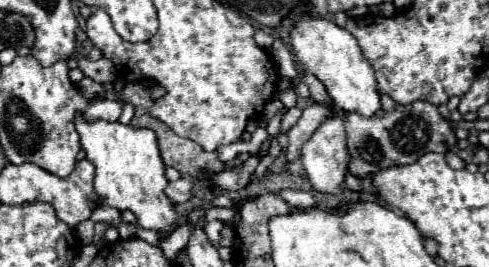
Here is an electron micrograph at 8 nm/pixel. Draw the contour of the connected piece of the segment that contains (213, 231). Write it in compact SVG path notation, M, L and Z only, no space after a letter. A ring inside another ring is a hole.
M208 221L206 227L204 227L204 231L206 231L206 235L208 235L208 239L210 239L210 243L214 247L220 247L220 233L222 233L222 229L224 229L222 221Z

